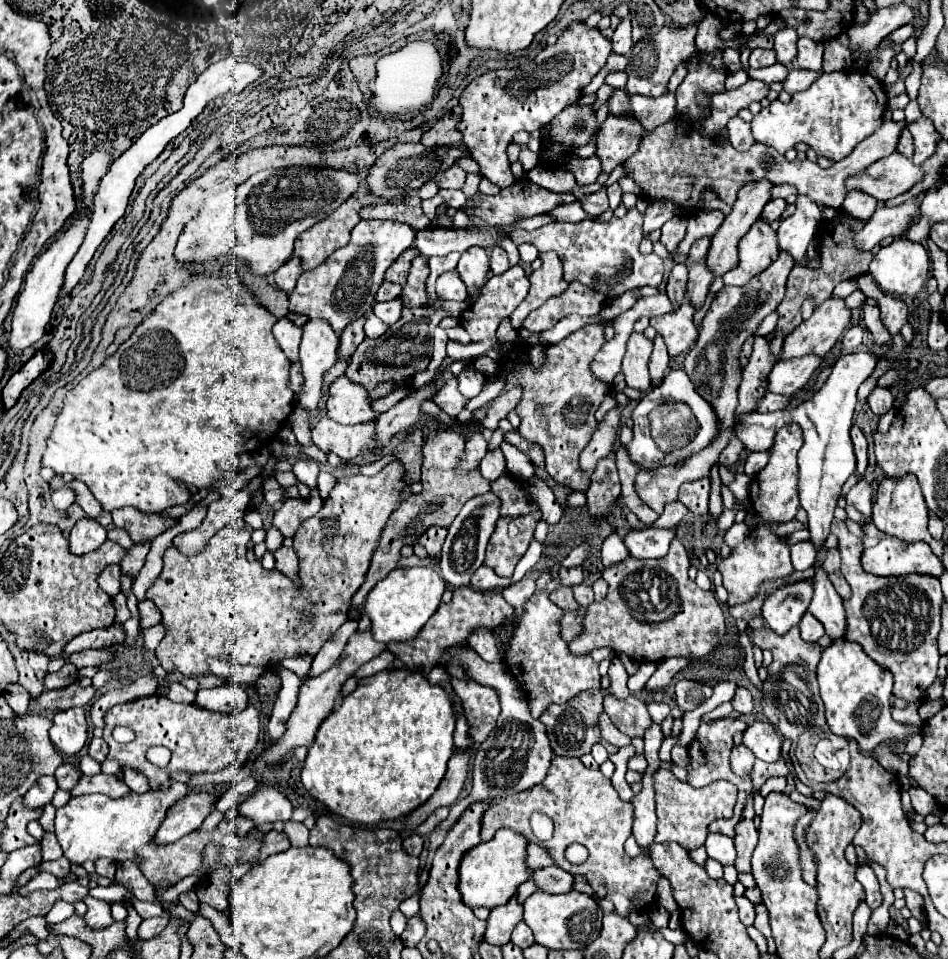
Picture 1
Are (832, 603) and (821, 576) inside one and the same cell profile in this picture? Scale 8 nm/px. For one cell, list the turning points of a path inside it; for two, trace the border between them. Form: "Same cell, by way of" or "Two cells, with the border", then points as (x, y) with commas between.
Same cell, by way of (830, 592)

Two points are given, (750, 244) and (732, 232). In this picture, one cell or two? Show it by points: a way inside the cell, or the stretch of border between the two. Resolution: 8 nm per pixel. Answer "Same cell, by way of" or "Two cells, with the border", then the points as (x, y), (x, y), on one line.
Two cells, with the border (721, 277), (726, 272), (738, 267), (738, 244), (742, 236), (752, 227), (752, 224), (761, 219)

